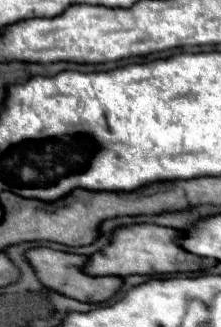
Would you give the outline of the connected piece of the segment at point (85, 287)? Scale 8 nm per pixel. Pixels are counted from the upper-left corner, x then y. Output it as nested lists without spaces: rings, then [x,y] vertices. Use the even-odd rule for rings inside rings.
[[[35,247],[27,253],[27,259],[37,271],[37,277],[41,279],[43,285],[47,285],[53,291],[67,293],[69,297],[85,303],[103,303],[109,301],[117,289],[121,289],[123,279],[121,277],[93,277],[83,271],[87,265],[89,257],[87,255],[75,255],[75,253],[65,253],[65,251],[55,251],[55,249],[45,249],[45,247]]]

